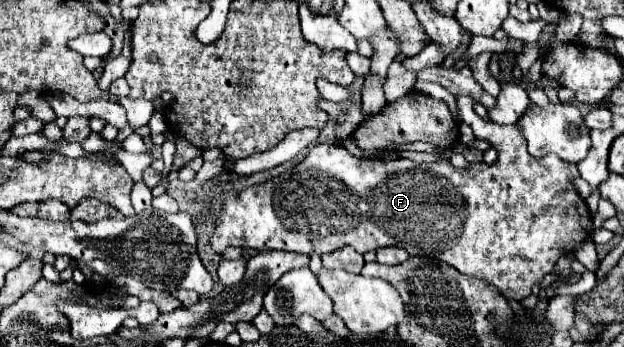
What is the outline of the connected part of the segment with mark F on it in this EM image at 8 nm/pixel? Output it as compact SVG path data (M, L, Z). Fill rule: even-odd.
M458 97L456 99L456 105L458 105L460 121L466 123L466 125L470 125L477 138L489 141L498 152L496 163L482 165L484 167L482 175L478 175L478 163L474 165L474 175L458 175L456 169L448 169L448 163L442 163L442 161L440 163L416 163L416 161L410 161L410 159L394 159L394 161L380 161L380 159L366 159L366 157L364 159L358 159L354 155L350 155L338 143L334 143L334 145L320 143L314 149L310 149L308 157L300 165L296 165L294 169L288 169L286 173L282 173L282 175L278 175L278 177L262 183L262 185L244 187L236 195L226 195L222 199L216 199L214 205L216 203L220 205L220 215L216 219L216 231L210 237L212 249L218 255L222 255L228 249L228 245L230 247L242 247L242 249L256 249L256 251L266 251L266 249L280 251L282 249L282 251L294 251L294 253L304 253L304 255L324 255L324 253L336 251L336 249L340 249L344 245L352 245L358 253L376 251L380 247L402 247L402 249L408 251L408 255L432 257L432 259L438 259L438 261L444 261L444 263L456 267L460 273L464 273L468 277L478 277L478 279L482 279L482 281L498 287L500 293L506 299L520 301L520 299L528 297L530 291L532 291L532 287L534 285L540 285L542 279L554 269L556 261L562 255L574 253L590 237L590 233L594 229L592 217L590 217L590 209L588 209L586 201L574 189L574 179L580 177L578 167L576 167L576 163L566 163L566 161L558 159L556 155L548 155L544 159L530 157L530 153L526 151L526 139L524 139L524 135L520 135L520 129L516 125L496 125L492 121L486 121L486 119L478 117L474 113L474 109L472 109L472 99L468 99L468 97Z

